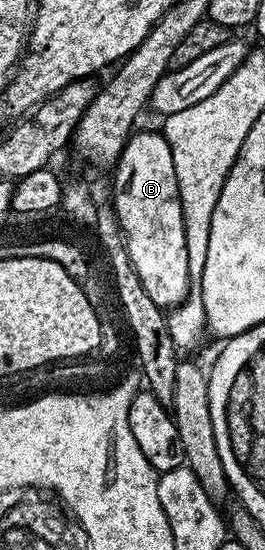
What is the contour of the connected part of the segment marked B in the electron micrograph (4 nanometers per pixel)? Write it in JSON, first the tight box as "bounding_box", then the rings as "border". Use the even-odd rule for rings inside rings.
{"bounding_box":[112,130,188,308],"border":[[[152,130],[133,133],[116,161],[114,173],[112,199],[142,287],[161,308],[179,306],[188,295],[188,257],[174,156],[163,133],[155,134]]]}

